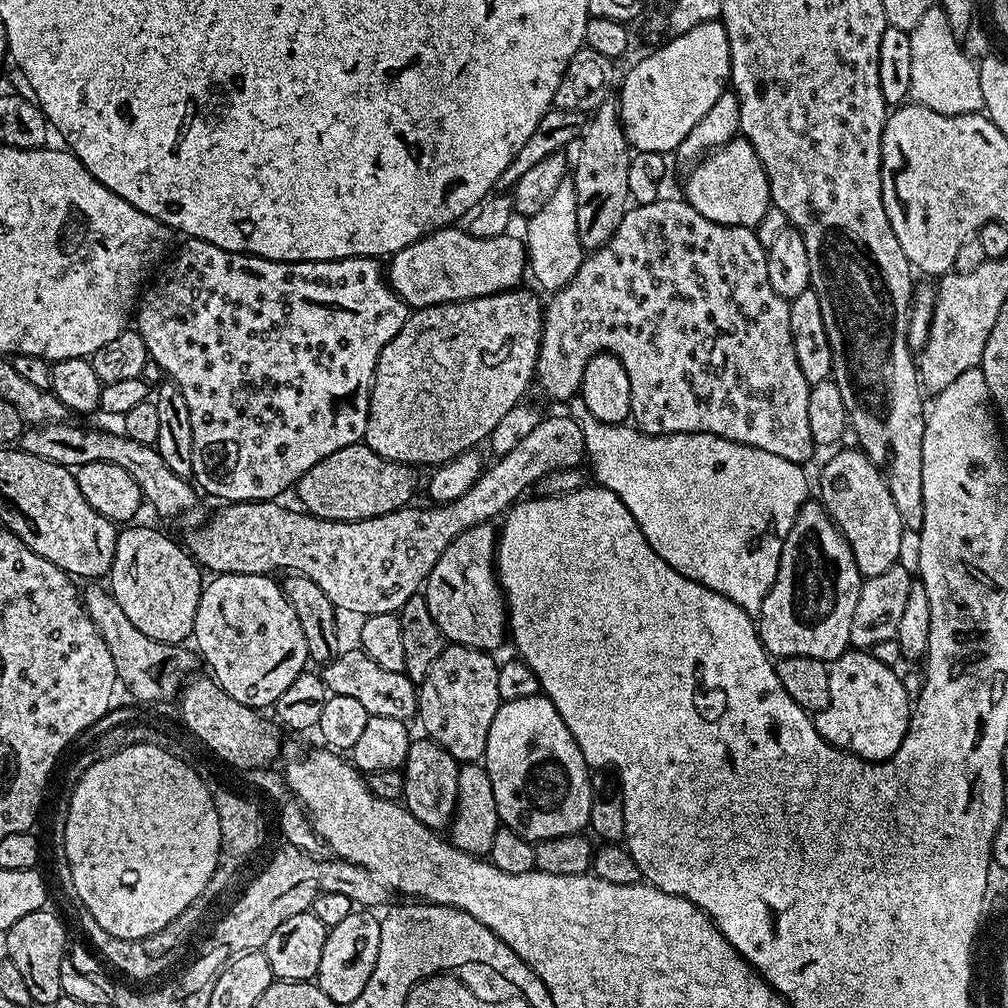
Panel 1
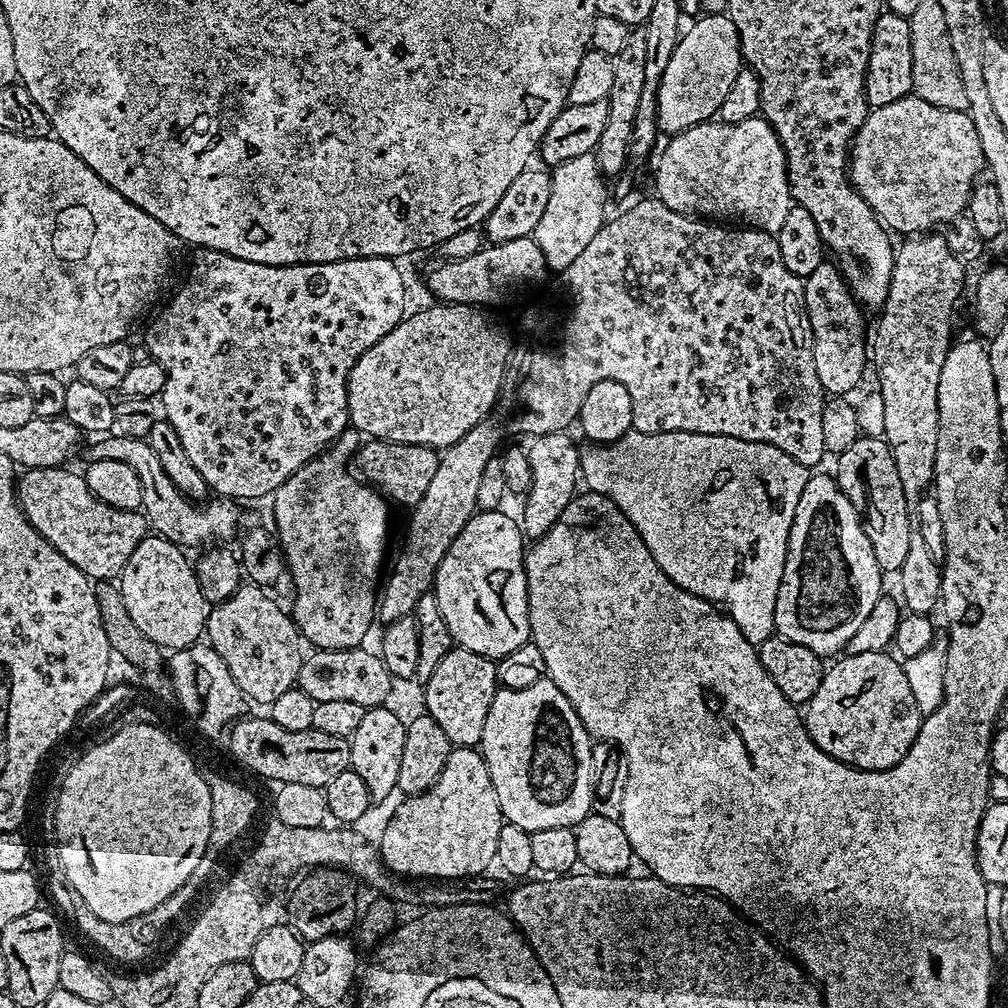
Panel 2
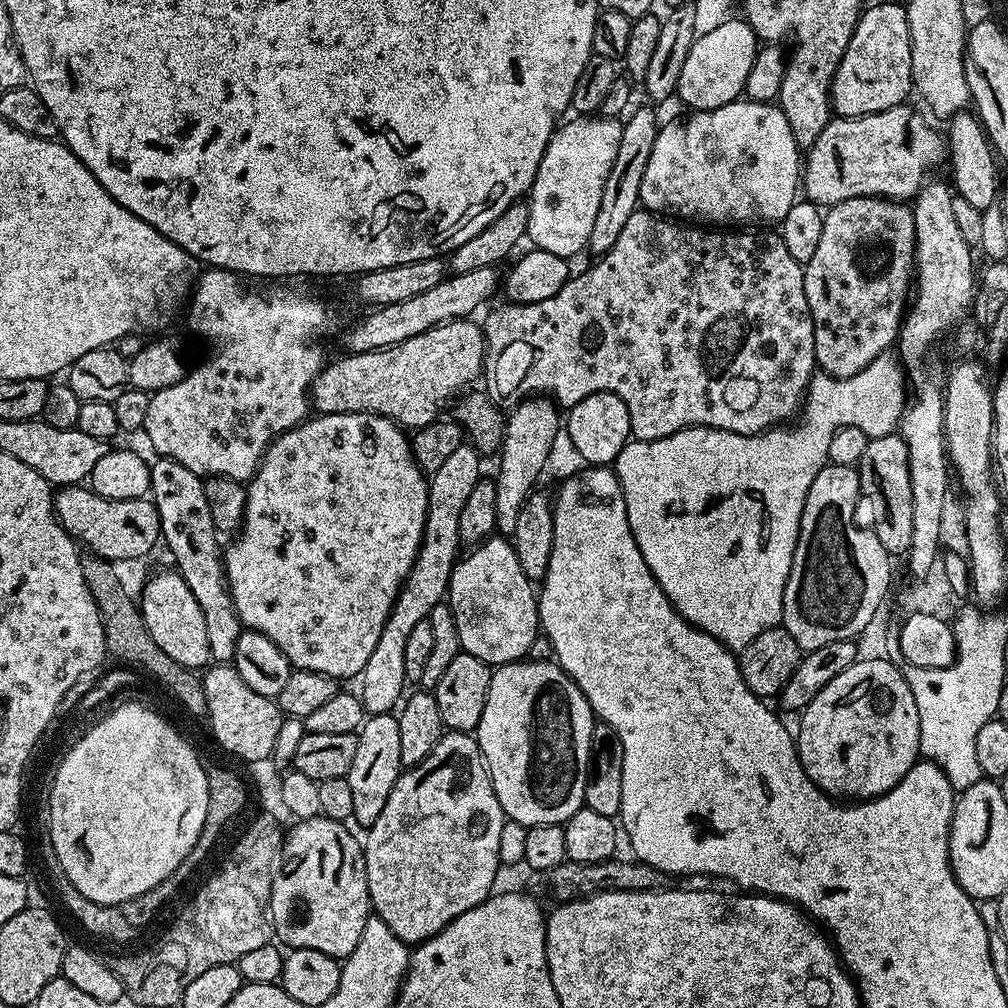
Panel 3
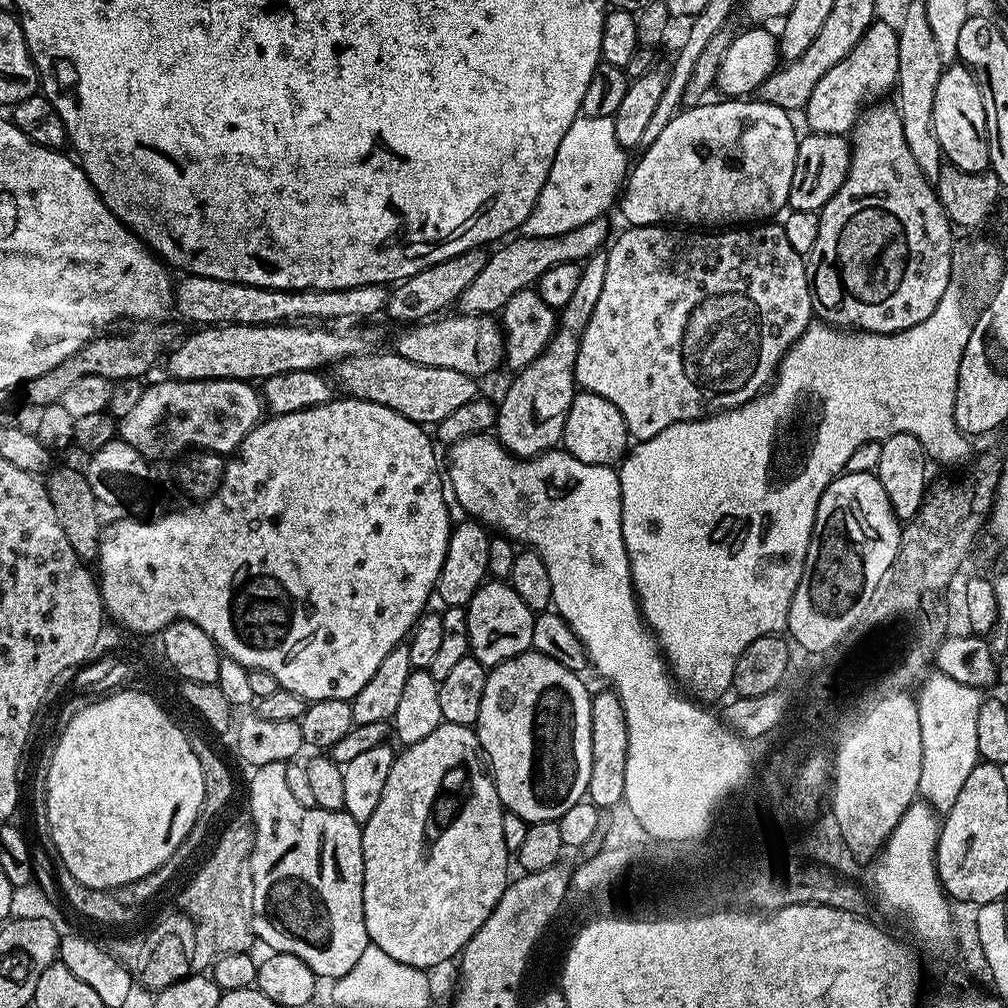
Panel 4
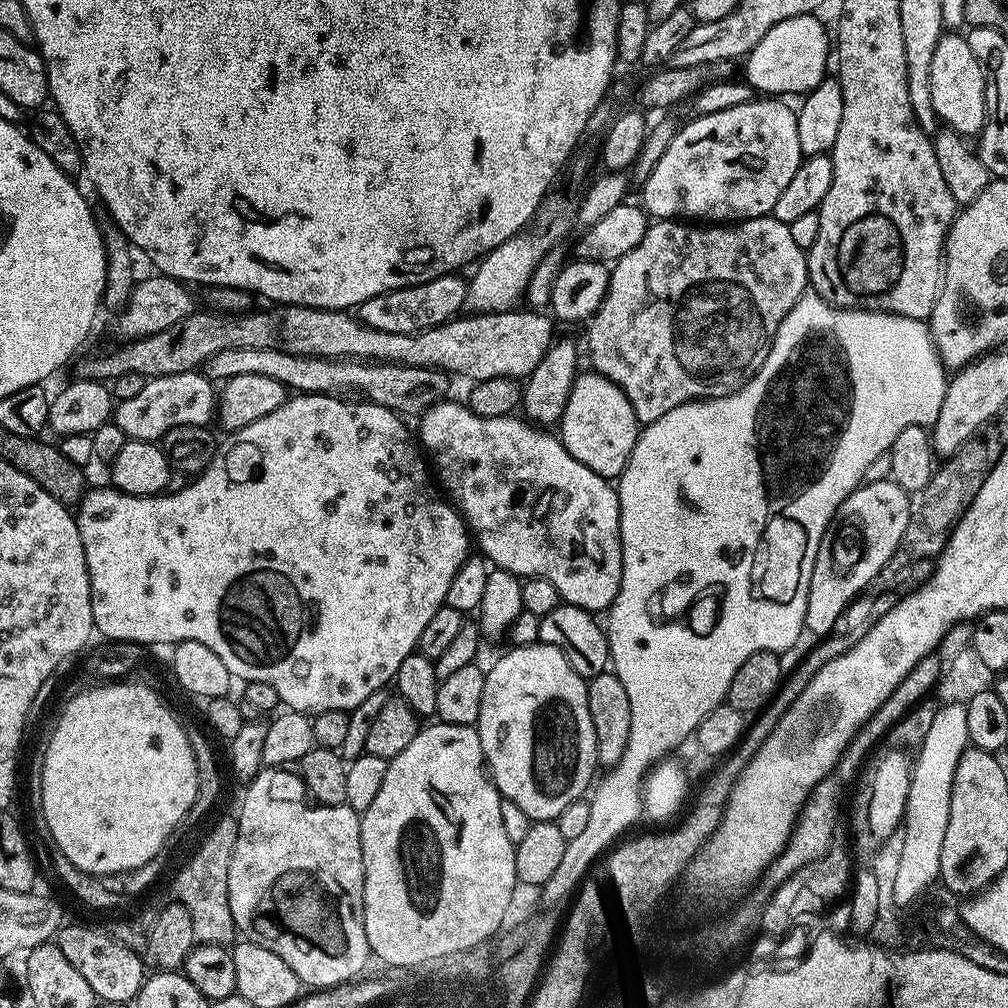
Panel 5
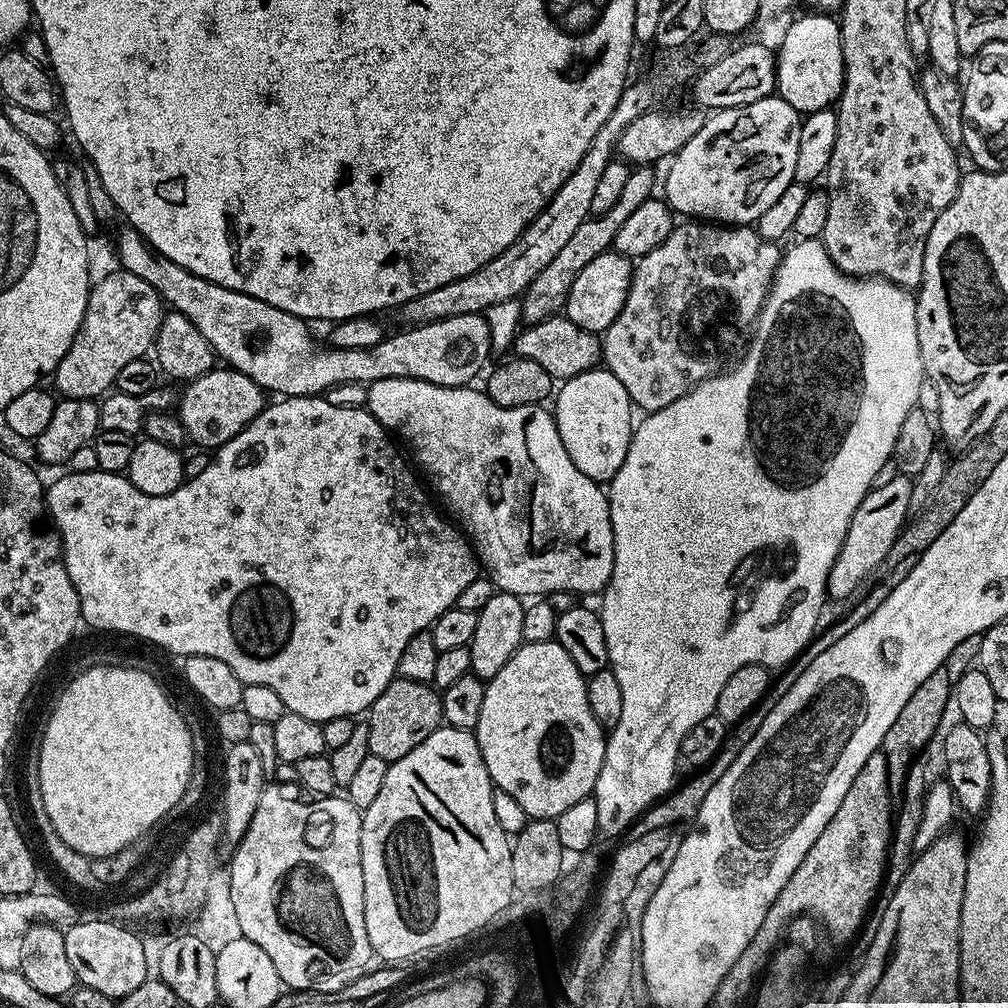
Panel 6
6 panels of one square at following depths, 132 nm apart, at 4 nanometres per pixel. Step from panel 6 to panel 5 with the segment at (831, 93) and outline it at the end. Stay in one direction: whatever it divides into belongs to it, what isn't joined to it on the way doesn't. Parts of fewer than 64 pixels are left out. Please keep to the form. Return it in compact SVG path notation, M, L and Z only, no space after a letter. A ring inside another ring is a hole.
M819 15L795 16L770 26L766 38L750 50L744 64L743 79L757 93L767 94L772 98L788 98L791 92L807 94L814 91L829 75L830 32L824 29Z

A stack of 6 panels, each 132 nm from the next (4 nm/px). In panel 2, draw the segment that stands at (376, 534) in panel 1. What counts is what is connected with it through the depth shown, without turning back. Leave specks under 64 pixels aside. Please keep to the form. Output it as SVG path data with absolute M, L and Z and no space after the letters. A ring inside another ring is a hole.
M108 434L92 442L88 448L87 459L89 461L126 462L126 466L130 466L130 470L134 470L134 474L138 474L138 478L142 482L140 508L148 520L149 529L155 535L166 538L169 543L179 544L185 550L191 550L191 548L200 550L205 546L215 545L217 542L237 539L238 529L241 527L240 512L236 509L239 508L237 501L227 498L212 498L203 504L189 500L179 492L174 483L170 482L170 477L166 475L166 471L158 462L158 457L147 439L114 437Z

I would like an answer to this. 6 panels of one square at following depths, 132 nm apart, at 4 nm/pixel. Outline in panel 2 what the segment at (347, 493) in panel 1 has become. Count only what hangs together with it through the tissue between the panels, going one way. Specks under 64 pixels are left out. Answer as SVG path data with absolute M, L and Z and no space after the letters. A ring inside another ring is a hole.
M369 439L364 443L359 445L354 457L355 467L356 464L360 467L359 475L393 505L415 506L420 503L433 481L434 474L437 473L441 453L430 446L388 444L385 440Z

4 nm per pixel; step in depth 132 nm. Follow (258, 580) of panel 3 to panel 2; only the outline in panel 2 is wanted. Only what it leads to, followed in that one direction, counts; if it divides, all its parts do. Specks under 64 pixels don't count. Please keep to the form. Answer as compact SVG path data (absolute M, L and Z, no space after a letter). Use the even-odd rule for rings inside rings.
M352 430L343 432L341 436L339 436L339 438L335 440L334 443L332 443L331 448L329 448L327 452L320 453L319 456L316 456L310 462L306 462L304 465L302 465L301 468L297 470L297 472L295 472L294 474L290 474L290 478L286 478L286 482L282 482L282 486L279 488L277 492L275 492L275 494L271 497L271 500L270 500L270 503L272 503L272 516L274 519L276 519L276 528L274 527L274 535L278 541L280 551L284 555L284 563L286 565L287 575L289 577L292 575L292 584L294 587L296 587L296 597L294 597L292 600L292 608L290 607L290 615L292 617L292 621L294 621L296 624L297 630L300 631L301 637L303 637L303 639L307 641L307 643L309 640L309 642L312 643L311 647L316 650L319 650L322 648L333 648L334 650L342 650L343 648L361 647L361 645L365 643L364 635L366 635L367 632L370 631L372 628L372 620L374 624L374 621L377 619L377 616L378 616L378 584L376 586L376 579L379 578L380 567L382 567L384 564L384 547L386 547L388 544L388 508L390 509L390 504L389 504L389 501L385 499L385 497L381 495L381 493L377 492L376 489L373 488L371 484L365 482L363 479L357 478L355 475L353 475L354 477L352 477L351 474L348 473L348 464L350 468L350 461L353 459L353 457L355 457L357 451L358 451L357 433Z

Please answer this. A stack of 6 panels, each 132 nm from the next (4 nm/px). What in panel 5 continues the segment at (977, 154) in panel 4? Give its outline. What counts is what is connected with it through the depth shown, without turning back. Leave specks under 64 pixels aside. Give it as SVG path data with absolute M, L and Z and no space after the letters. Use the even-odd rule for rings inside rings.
M945 31L940 37L937 49L934 50L934 59L930 62L930 102L934 102L936 119L945 129L965 138L979 137L984 131L984 121L988 118L984 67L978 62L978 58L974 58L974 50L970 50L970 42L959 31Z

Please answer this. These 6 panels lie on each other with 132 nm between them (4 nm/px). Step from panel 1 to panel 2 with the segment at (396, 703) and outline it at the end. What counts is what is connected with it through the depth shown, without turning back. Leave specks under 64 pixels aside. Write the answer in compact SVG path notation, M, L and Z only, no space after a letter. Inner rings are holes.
M367 647L322 648L312 650L301 659L296 675L295 687L302 694L313 700L314 704L322 702L358 702L363 708L379 708L387 705L388 695L394 692L390 670L375 651L367 652Z

